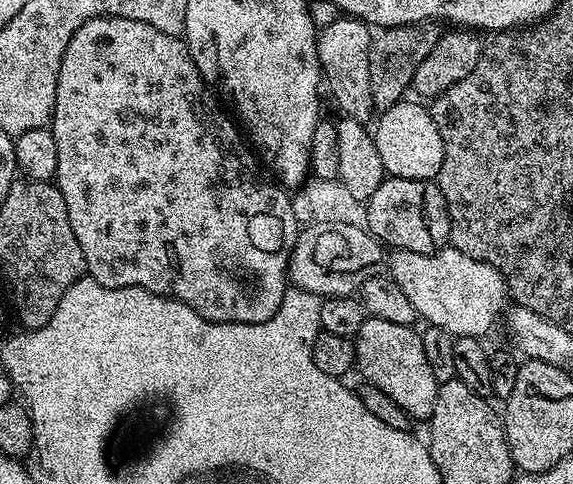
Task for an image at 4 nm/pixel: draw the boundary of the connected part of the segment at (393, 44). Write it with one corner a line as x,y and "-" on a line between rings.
440,23
404,24
394,28
382,28
373,36
369,47
369,69
371,70
371,98
373,107
384,110
395,106
410,91
415,70
419,70
419,62
431,54
435,42
443,35

